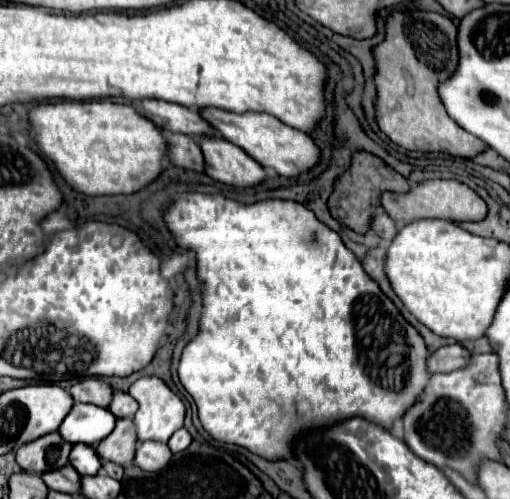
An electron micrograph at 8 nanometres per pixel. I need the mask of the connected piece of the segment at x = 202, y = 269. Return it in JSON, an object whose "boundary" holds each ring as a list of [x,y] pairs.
{"boundary":[[[180,193],[174,195],[170,205],[164,209],[164,223],[172,233],[174,241],[182,249],[190,249],[196,255],[196,275],[202,283],[202,311],[198,321],[196,337],[184,347],[178,377],[184,389],[192,395],[202,427],[216,439],[224,443],[234,443],[250,449],[264,459],[292,459],[290,443],[306,427],[324,427],[326,423],[336,423],[348,417],[366,417],[372,423],[390,429],[394,419],[402,417],[408,407],[412,407],[416,395],[426,387],[430,373],[426,371],[426,345],[418,331],[406,323],[398,313],[394,303],[380,291],[380,287],[366,275],[356,255],[344,247],[340,235],[324,225],[310,209],[298,201],[286,199],[266,199],[256,203],[238,203],[224,195],[208,193]]]}

